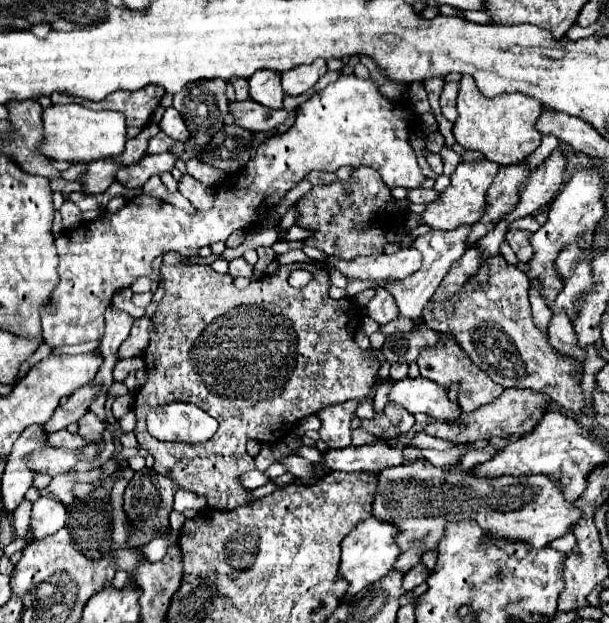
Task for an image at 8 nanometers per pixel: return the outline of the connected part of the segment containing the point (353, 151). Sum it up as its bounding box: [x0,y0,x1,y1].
[41,75,425,347]

